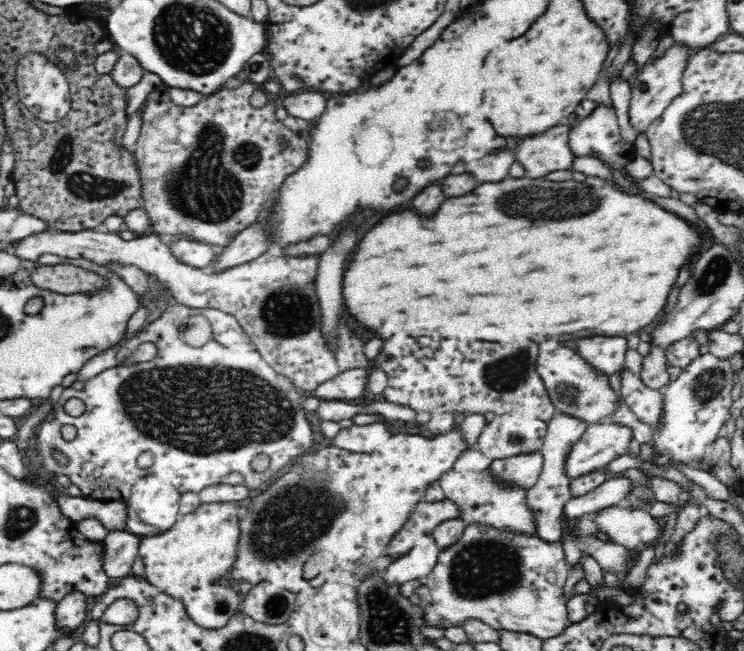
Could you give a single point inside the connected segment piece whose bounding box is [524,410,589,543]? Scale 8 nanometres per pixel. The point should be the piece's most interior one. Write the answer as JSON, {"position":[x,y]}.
{"position":[546,499]}

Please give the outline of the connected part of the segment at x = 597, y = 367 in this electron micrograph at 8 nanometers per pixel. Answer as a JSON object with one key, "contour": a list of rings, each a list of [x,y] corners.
{"contour":[[[590,336],[587,338],[578,338],[576,353],[580,355],[580,359],[584,359],[586,363],[592,366],[592,369],[598,373],[598,375],[610,376],[625,366],[624,354],[626,354],[628,346],[626,345],[625,336]]]}

